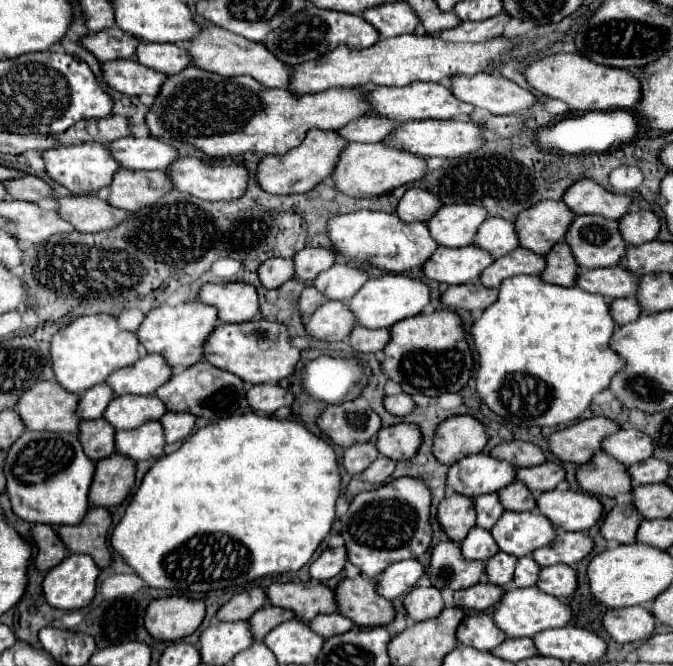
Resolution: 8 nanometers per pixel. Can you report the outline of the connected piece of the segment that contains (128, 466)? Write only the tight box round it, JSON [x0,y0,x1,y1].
[89,453,135,507]

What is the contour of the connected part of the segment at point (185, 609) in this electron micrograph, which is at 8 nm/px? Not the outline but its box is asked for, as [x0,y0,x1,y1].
[145,597,205,641]

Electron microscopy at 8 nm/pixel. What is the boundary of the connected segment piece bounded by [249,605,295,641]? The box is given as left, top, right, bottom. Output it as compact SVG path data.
M267 605L267 607L261 607L251 619L251 631L255 635L257 641L261 641L271 629L275 629L279 623L283 621L289 621L293 619L295 613L291 613L289 609L281 609L281 607L273 607L273 605Z

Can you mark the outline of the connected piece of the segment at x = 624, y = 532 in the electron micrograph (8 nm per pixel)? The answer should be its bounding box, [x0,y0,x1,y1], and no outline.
[601,503,641,543]

